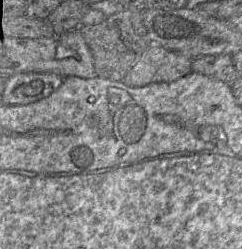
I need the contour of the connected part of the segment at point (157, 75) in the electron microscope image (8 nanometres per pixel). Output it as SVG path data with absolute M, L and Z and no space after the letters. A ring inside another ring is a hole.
M150 44L136 61L123 82L132 87L172 82L192 72L192 61L186 56Z

